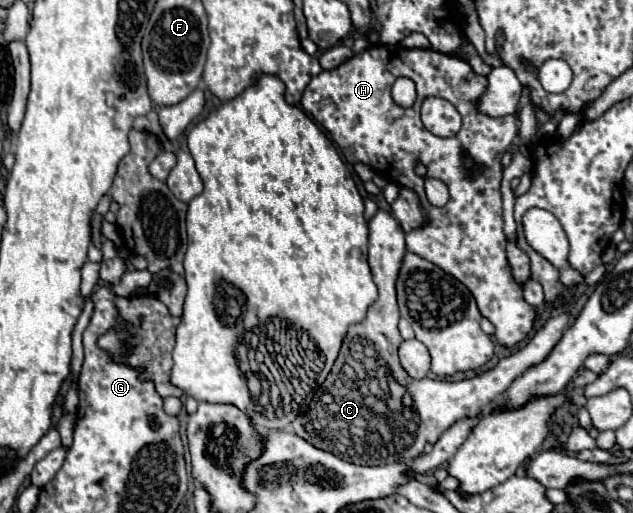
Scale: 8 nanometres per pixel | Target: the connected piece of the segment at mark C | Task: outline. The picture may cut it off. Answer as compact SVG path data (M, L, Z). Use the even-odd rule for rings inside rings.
M378 209L370 219L370 245L368 263L372 269L374 283L378 287L378 301L368 309L362 323L352 325L342 343L340 355L314 395L308 409L292 421L296 435L312 443L314 447L328 451L354 465L388 465L394 461L408 461L422 453L426 443L436 443L436 439L458 419L468 415L478 415L488 409L488 405L506 387L522 375L528 367L546 359L552 347L560 341L568 315L548 319L548 323L532 337L532 341L518 353L500 359L492 371L478 375L476 379L464 381L438 381L420 379L414 381L402 369L398 348L403 339L398 331L398 303L396 303L396 279L404 261L406 241L400 223L384 209ZM366 345L368 345L368 365L366 365ZM414 405L418 423L414 423Z

